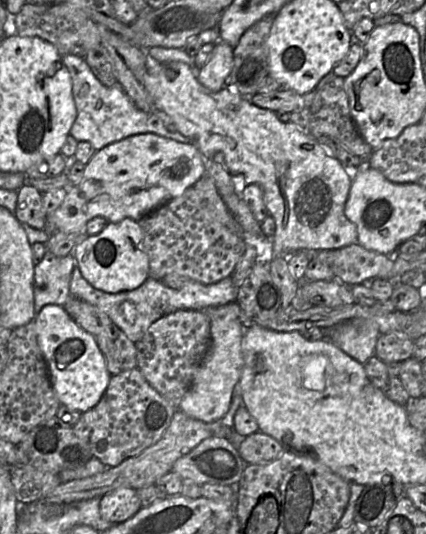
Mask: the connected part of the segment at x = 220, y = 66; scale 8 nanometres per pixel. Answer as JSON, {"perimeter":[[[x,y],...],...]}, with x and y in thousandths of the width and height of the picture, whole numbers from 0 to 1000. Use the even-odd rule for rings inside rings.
{"perimeter":[[[521,75],[502,82],[495,109],[472,129],[460,129],[460,142],[484,165],[514,170],[531,159],[547,125],[547,90]]]}

